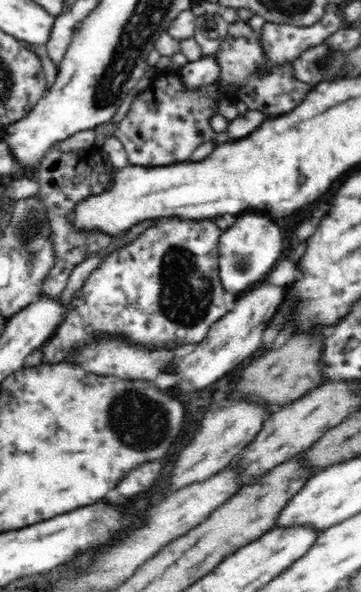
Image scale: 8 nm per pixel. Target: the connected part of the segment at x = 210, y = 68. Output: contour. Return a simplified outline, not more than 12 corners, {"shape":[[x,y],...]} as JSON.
{"shape":[[205,55],[176,69],[182,87],[217,83],[220,67]]}

